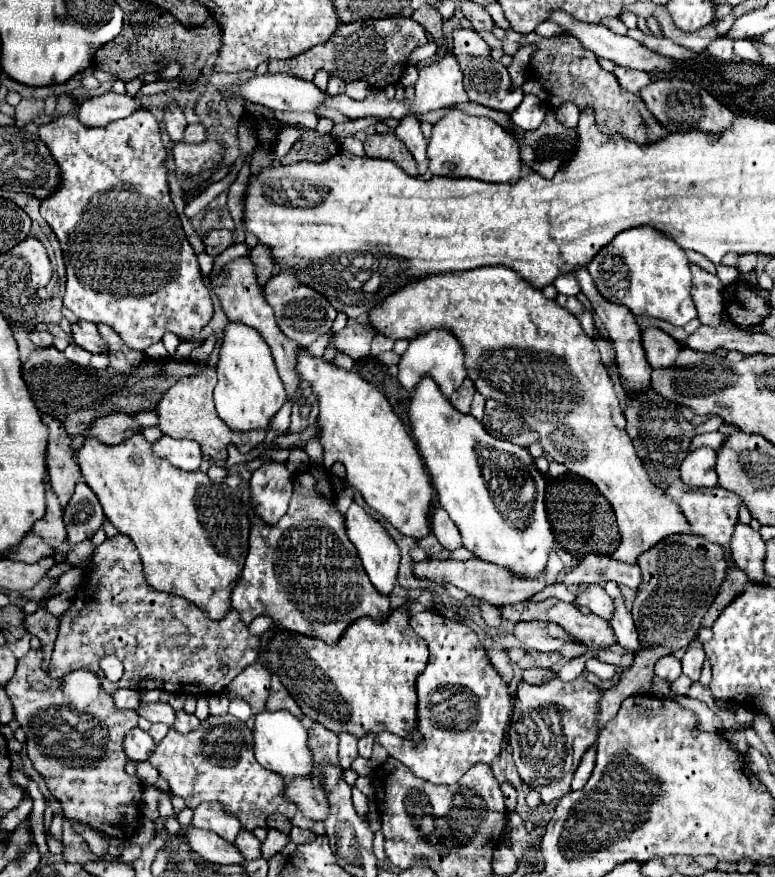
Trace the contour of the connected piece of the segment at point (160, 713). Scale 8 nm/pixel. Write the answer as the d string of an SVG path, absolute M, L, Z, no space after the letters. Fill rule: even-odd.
M156 702L156 704L140 704L140 708L136 710L140 716L144 716L146 720L150 722L164 722L168 726L172 726L176 722L176 712L170 704L162 704L162 702Z

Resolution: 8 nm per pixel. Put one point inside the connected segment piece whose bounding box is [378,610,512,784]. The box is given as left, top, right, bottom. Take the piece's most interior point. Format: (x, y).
(463, 706)

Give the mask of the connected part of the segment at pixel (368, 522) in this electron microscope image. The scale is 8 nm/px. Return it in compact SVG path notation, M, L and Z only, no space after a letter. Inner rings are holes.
M352 504L348 508L348 512L346 512L346 536L356 546L358 556L362 560L362 566L364 566L366 574L370 576L372 584L376 586L376 590L382 592L382 594L390 594L392 592L392 586L396 582L398 562L400 562L400 548L392 540L392 536L384 530L384 526L372 514L368 514L358 504Z

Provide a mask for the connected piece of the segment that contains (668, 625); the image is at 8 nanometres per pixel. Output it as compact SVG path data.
M676 534L676 536L664 538L660 544L648 548L648 552L642 552L638 556L638 566L642 570L642 584L640 584L636 600L634 600L632 616L634 616L634 624L636 624L638 634L640 634L640 642L648 644L648 646L640 646L640 652L634 656L632 666L620 674L620 680L612 688L602 690L602 698L598 704L598 728L608 724L616 716L624 698L652 690L654 662L658 658L688 646L692 636L698 632L700 622L702 622L706 610L710 608L716 592L720 590L720 584L722 584L722 580L726 576L726 568L728 568L726 560L724 560L724 550L718 544L706 542L704 538L700 538L696 534Z

